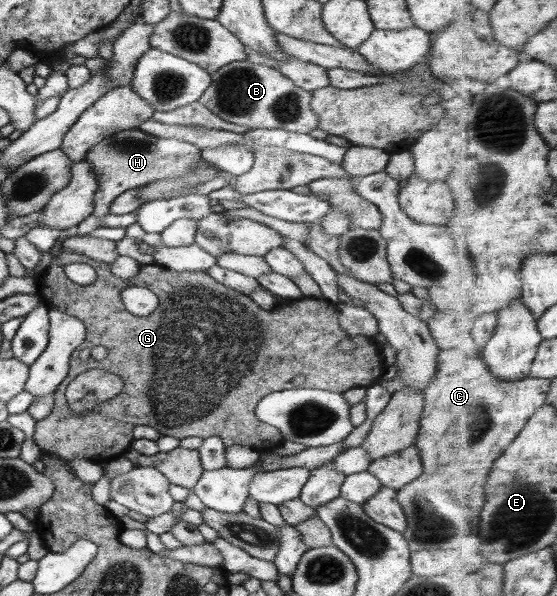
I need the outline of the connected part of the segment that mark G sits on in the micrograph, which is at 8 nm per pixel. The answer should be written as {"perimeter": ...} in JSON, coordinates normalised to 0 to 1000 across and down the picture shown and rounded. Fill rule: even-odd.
{"perimeter":[[[115,413],[110,414],[102,435],[93,436],[66,471],[66,493],[86,517],[101,517],[140,534],[151,540],[154,550],[153,570],[131,589],[122,628],[97,659],[93,693],[84,701],[65,706],[57,735],[74,755],[93,758],[118,773],[136,768],[169,772],[169,768],[219,763],[237,742],[239,716],[250,713],[269,715],[289,732],[312,732],[323,737],[338,732],[357,735],[391,732],[404,748],[443,747],[469,760],[478,758],[508,740],[499,718],[458,698],[461,678],[479,661],[530,651],[569,651],[614,661],[630,651],[659,651],[670,646],[695,621],[684,602],[684,584],[659,564],[623,560],[609,547],[601,508],[587,502],[542,498],[519,503],[487,520],[472,520],[449,495],[433,493],[390,473],[368,456],[303,455],[273,441],[255,445],[246,463],[221,470],[196,453],[196,445],[124,423]],[[135,440],[167,448],[174,458],[171,473],[149,480],[127,473],[113,448]],[[232,480],[264,482],[284,497],[282,517],[268,530],[242,530],[228,523],[215,493]],[[548,550],[569,550],[576,560],[573,567],[580,570],[580,581],[566,581],[569,574],[562,574],[562,607],[551,607],[551,601],[540,591],[533,594],[530,604],[530,577],[522,577],[522,567]],[[619,567],[628,567],[641,579],[637,587],[623,594],[605,584],[609,574]],[[169,581],[189,581],[196,591],[192,599],[180,606],[167,602],[162,589]],[[171,617],[214,629],[223,641],[219,656],[203,669],[178,676],[169,688],[135,698],[117,666],[120,646],[147,624]]]}

